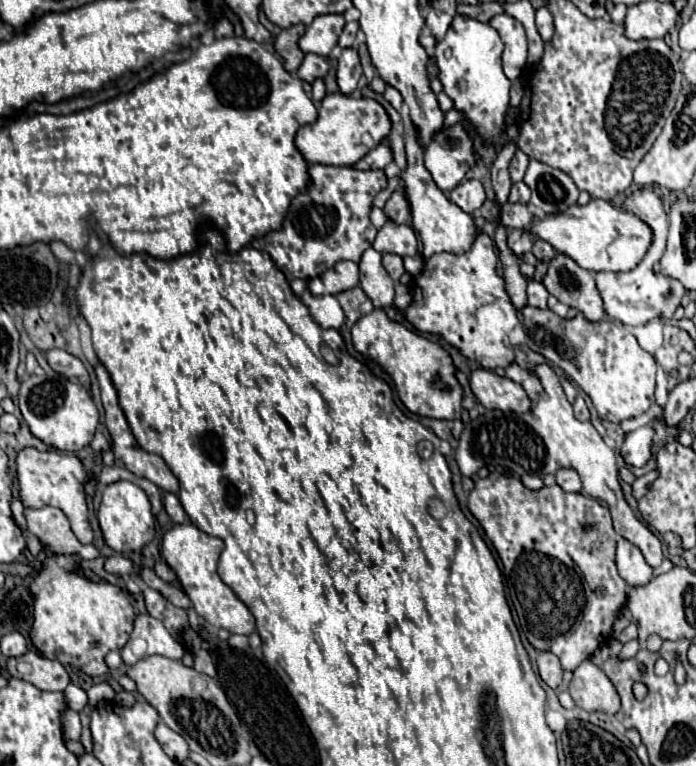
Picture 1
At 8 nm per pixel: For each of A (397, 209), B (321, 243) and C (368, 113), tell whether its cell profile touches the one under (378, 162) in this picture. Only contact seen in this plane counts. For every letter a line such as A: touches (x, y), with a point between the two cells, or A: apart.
A: apart
B: touches (367, 169)
C: touches (369, 151)

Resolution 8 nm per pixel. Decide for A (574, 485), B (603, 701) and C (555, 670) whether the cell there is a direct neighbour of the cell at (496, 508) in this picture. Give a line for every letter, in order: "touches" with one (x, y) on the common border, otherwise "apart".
A: touches (566, 490)
B: touches (581, 663)
C: touches (553, 654)

